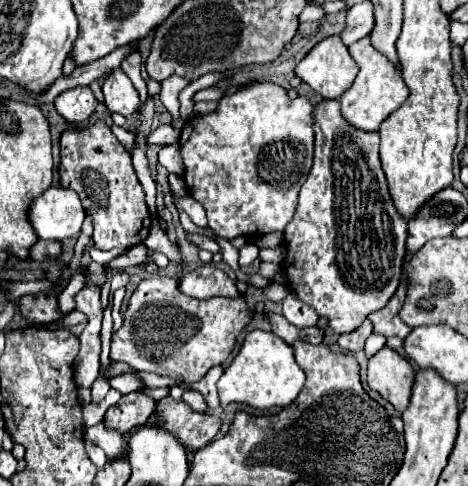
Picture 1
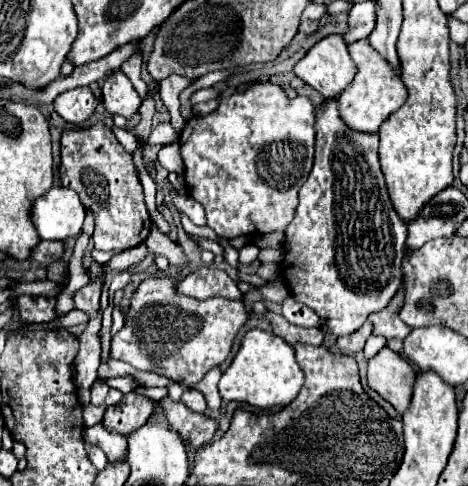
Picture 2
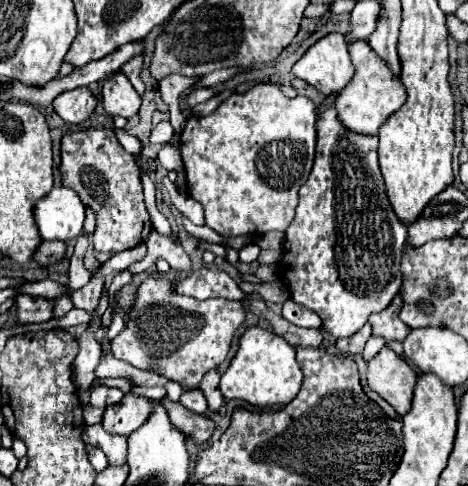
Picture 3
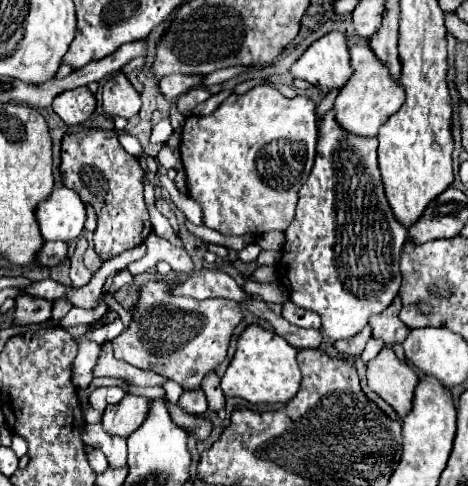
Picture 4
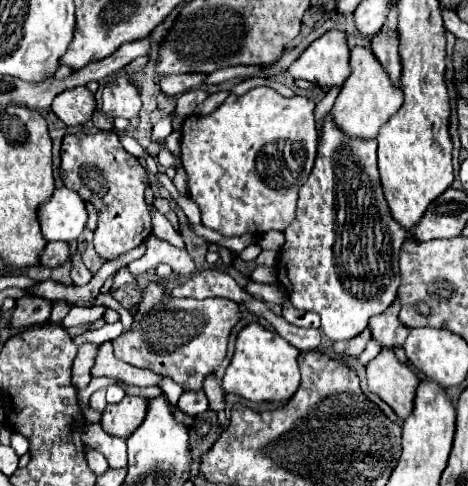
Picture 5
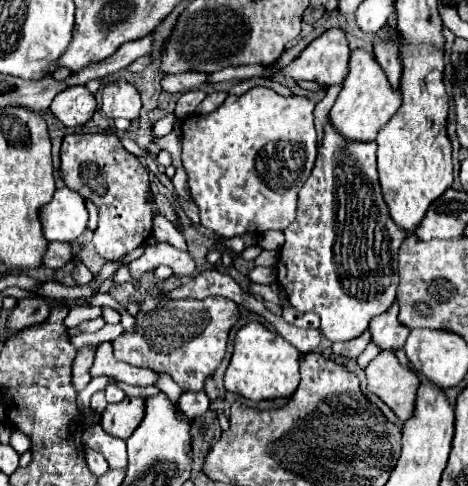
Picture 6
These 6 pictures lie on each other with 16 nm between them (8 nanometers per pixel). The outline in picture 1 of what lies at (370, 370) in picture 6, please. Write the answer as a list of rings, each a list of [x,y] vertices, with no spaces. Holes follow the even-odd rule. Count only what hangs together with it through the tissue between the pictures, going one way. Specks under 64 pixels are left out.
[[[388,346],[368,360],[368,386],[398,412],[404,412],[410,404],[414,376],[416,372],[410,362]]]

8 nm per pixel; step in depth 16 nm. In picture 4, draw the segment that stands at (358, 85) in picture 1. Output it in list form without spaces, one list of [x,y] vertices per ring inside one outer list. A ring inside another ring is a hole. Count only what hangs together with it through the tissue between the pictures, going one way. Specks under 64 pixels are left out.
[[[356,44],[350,48],[350,64],[352,64],[352,76],[348,84],[340,90],[336,104],[334,104],[334,116],[336,122],[344,128],[344,132],[352,136],[368,136],[374,138],[378,134],[378,128],[404,104],[404,88],[394,82],[388,76],[388,70],[384,64],[376,58],[376,54],[362,44]]]

